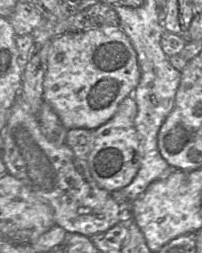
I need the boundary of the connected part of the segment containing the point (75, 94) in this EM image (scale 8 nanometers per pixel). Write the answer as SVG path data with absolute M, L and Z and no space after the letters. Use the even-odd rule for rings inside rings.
M120 26L64 33L51 42L43 101L52 107L67 130L94 130L116 113L121 101L132 95L139 80L136 51Z

